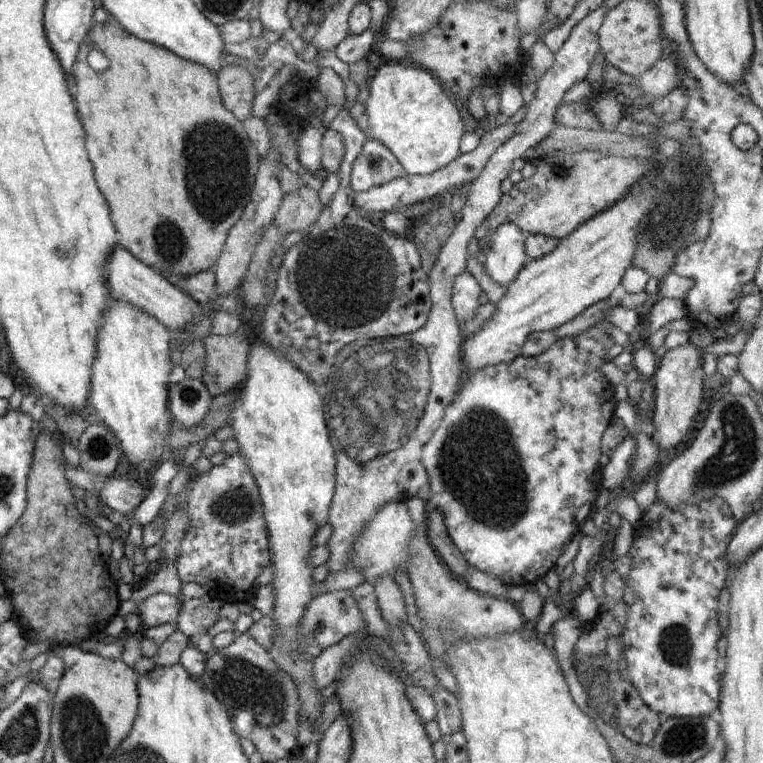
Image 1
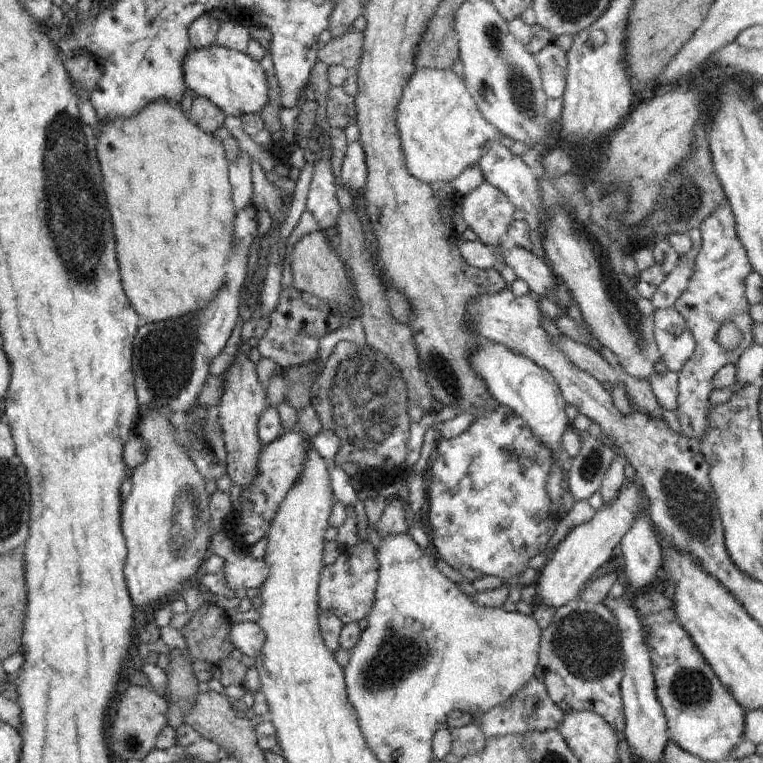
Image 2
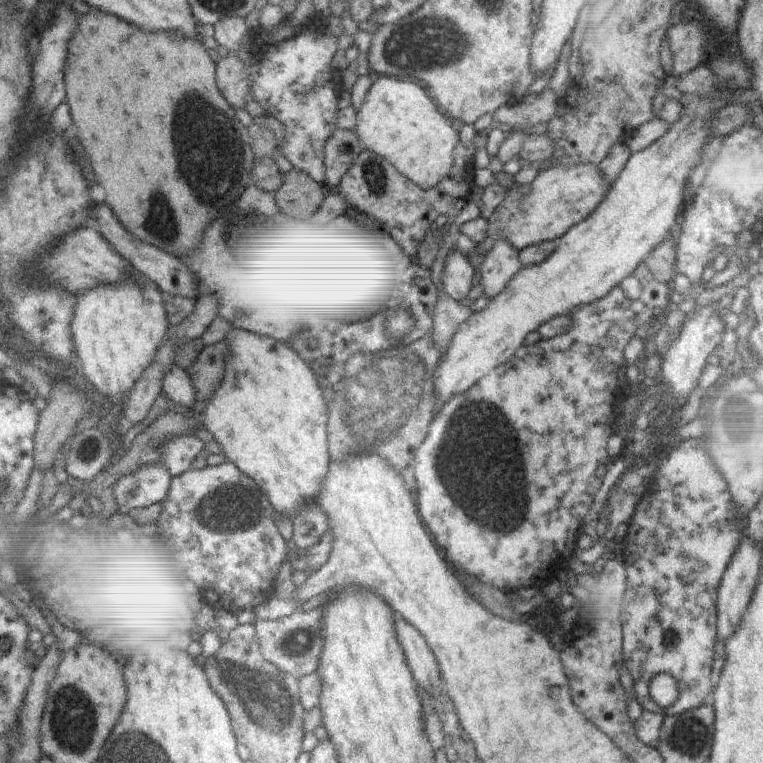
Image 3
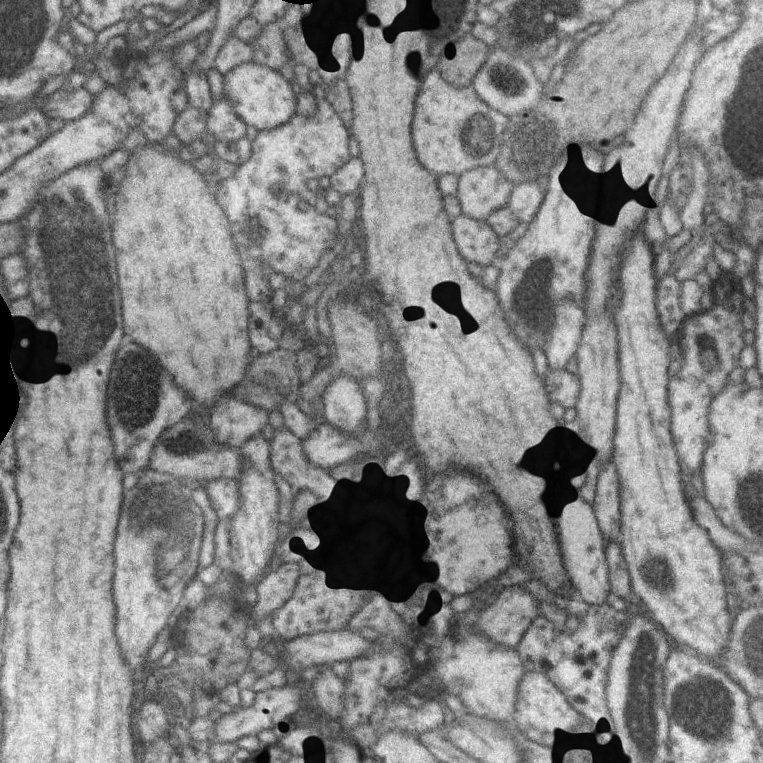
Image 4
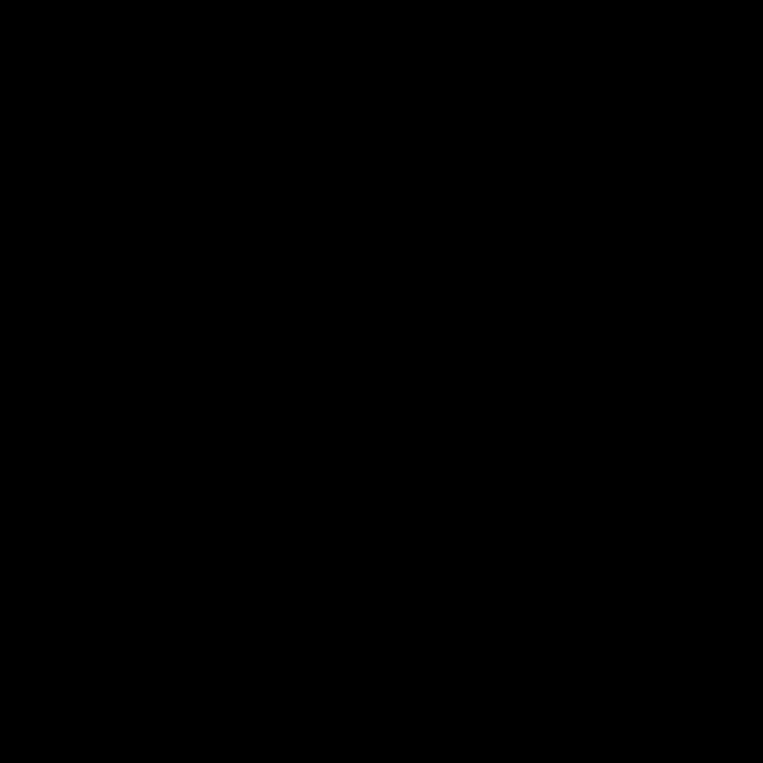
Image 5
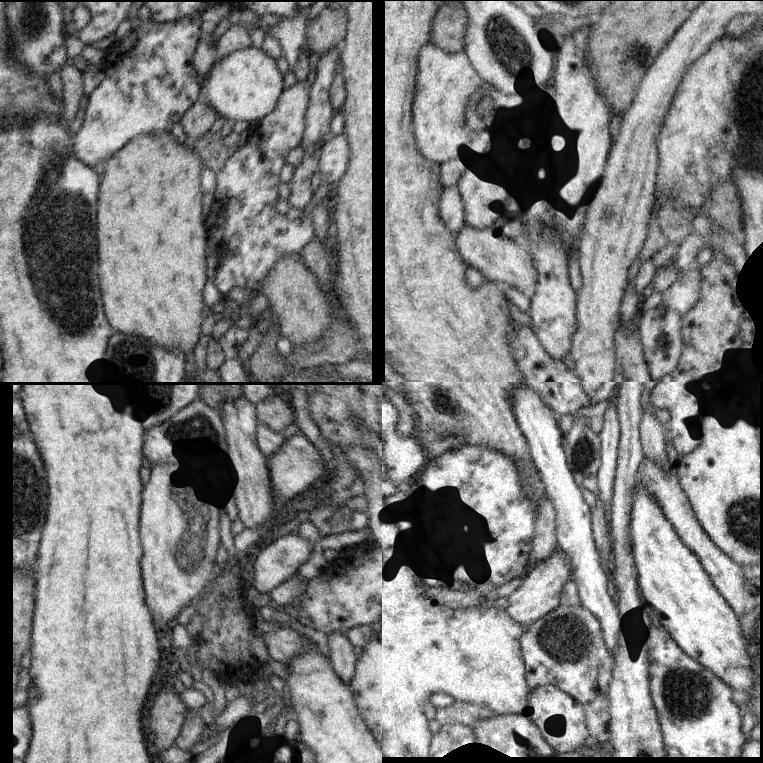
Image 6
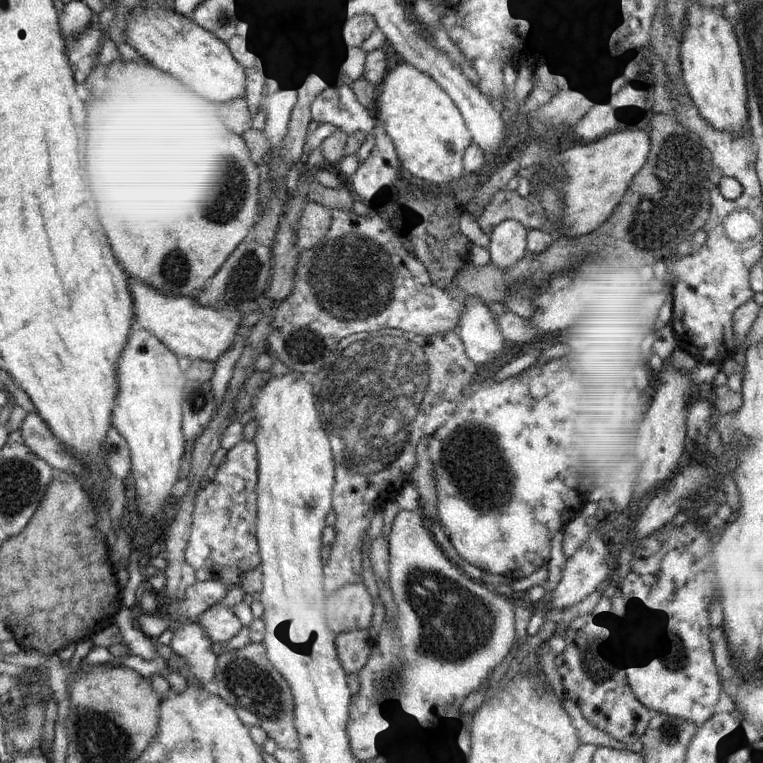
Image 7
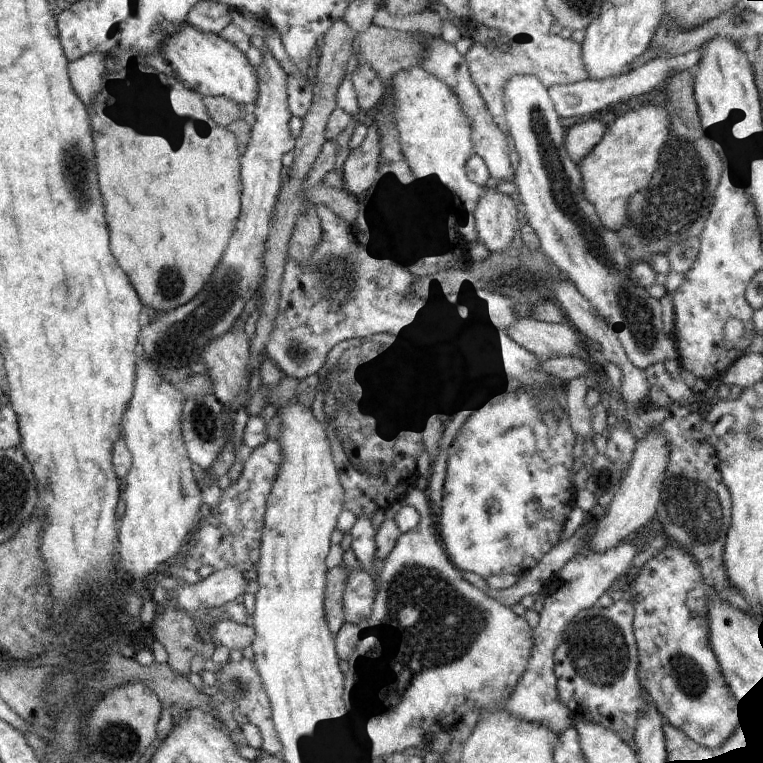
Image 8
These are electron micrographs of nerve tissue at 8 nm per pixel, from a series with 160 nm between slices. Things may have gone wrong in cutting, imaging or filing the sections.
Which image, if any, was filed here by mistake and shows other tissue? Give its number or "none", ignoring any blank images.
none

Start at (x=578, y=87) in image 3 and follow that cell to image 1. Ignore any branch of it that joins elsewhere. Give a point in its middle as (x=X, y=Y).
(x=631, y=35)

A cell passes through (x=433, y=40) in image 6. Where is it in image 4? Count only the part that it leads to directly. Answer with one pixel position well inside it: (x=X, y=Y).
(x=459, y=64)

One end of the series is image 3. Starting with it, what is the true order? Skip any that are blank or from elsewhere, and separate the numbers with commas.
3, 1, 7, 8, 2, 6, 4

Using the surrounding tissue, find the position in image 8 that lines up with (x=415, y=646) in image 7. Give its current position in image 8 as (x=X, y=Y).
(x=409, y=642)

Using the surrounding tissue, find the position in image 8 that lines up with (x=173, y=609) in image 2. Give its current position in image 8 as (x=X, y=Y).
(x=173, y=609)

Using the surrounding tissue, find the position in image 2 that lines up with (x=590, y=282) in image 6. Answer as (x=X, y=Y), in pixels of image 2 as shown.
(x=588, y=274)

